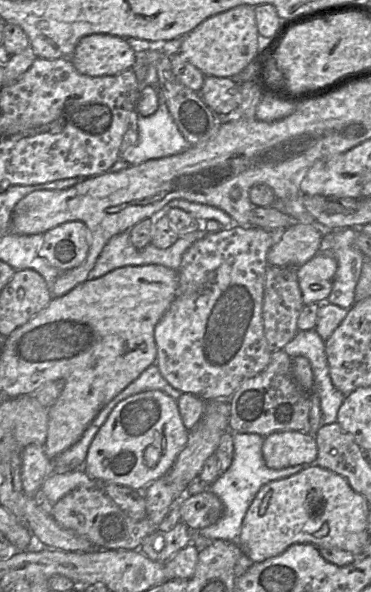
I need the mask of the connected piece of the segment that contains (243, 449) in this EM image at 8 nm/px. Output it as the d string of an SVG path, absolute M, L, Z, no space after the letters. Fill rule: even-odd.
M232 432L234 458L231 466L211 484L211 491L217 495L225 506L223 518L214 525L200 529L202 536L211 540L237 541L245 514L259 490L267 483L290 477L309 465L296 465L280 470L266 466L262 456L264 437L259 434Z

